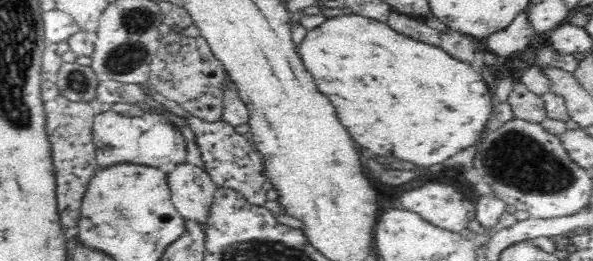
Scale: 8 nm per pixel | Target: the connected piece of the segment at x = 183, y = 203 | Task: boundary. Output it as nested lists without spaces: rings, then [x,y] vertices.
[[[188,162],[170,166],[167,177],[175,209],[186,220],[190,219],[203,230],[207,229],[218,185],[207,171]]]

